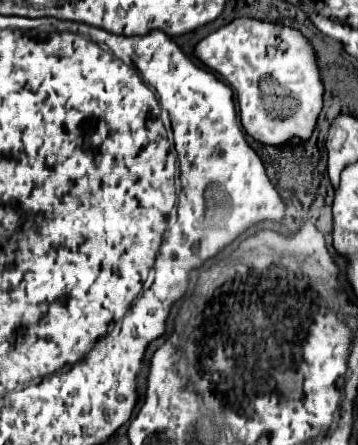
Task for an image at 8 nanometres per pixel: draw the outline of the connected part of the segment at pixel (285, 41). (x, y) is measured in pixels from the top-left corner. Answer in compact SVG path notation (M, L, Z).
M253 17L233 19L229 25L217 29L195 45L193 55L205 63L209 69L219 73L231 89L237 93L239 101L239 118L242 129L255 141L263 145L285 145L291 139L307 141L313 135L317 125L317 117L323 109L323 81L317 67L317 55L313 53L313 45L301 31L293 27L285 27L281 23L269 23Z

